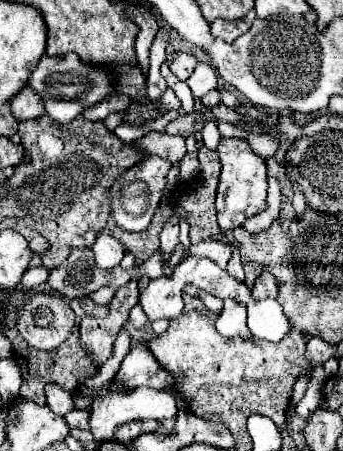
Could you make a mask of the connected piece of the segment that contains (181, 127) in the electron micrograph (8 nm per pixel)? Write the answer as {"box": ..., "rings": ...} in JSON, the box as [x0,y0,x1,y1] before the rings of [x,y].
{"box":[165,113,203,137],"rings":[[[189,113],[189,115],[179,115],[177,119],[173,119],[171,123],[167,123],[165,133],[167,135],[181,135],[181,137],[189,137],[195,135],[195,123],[203,125],[201,115],[197,113]]]}

